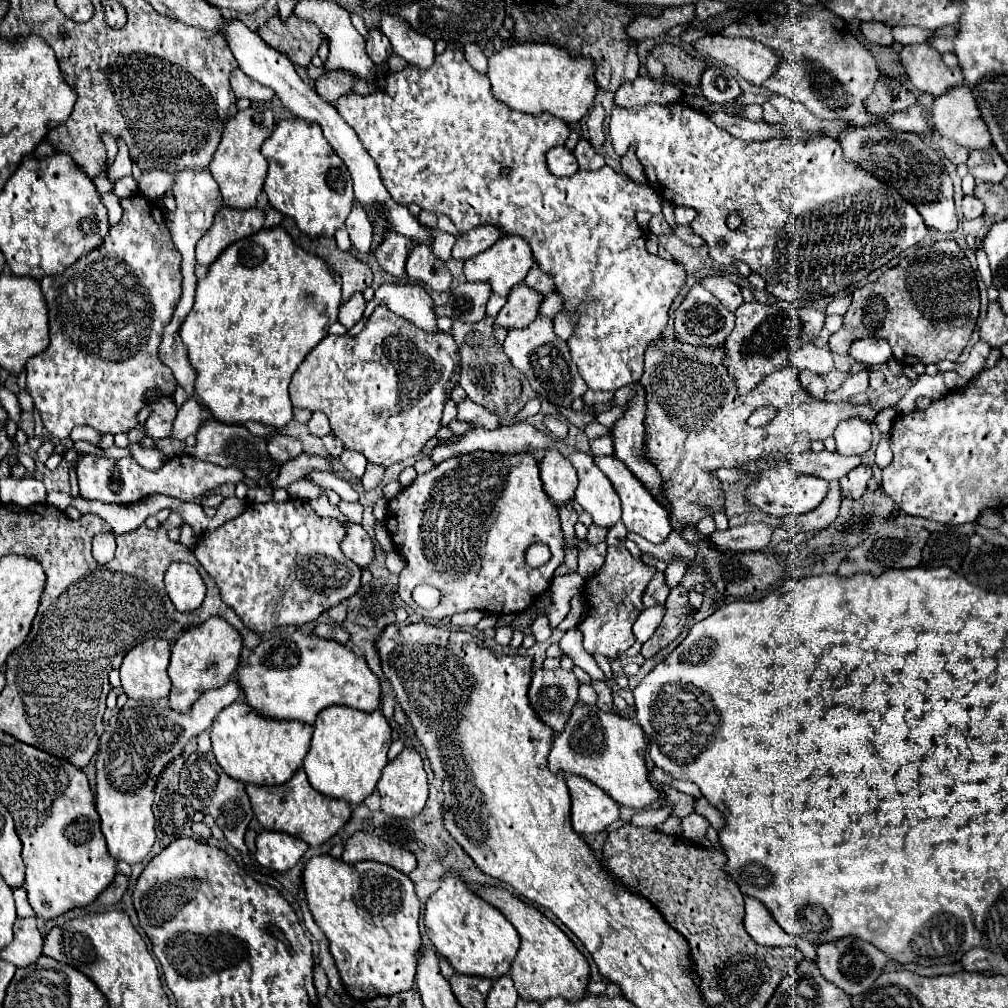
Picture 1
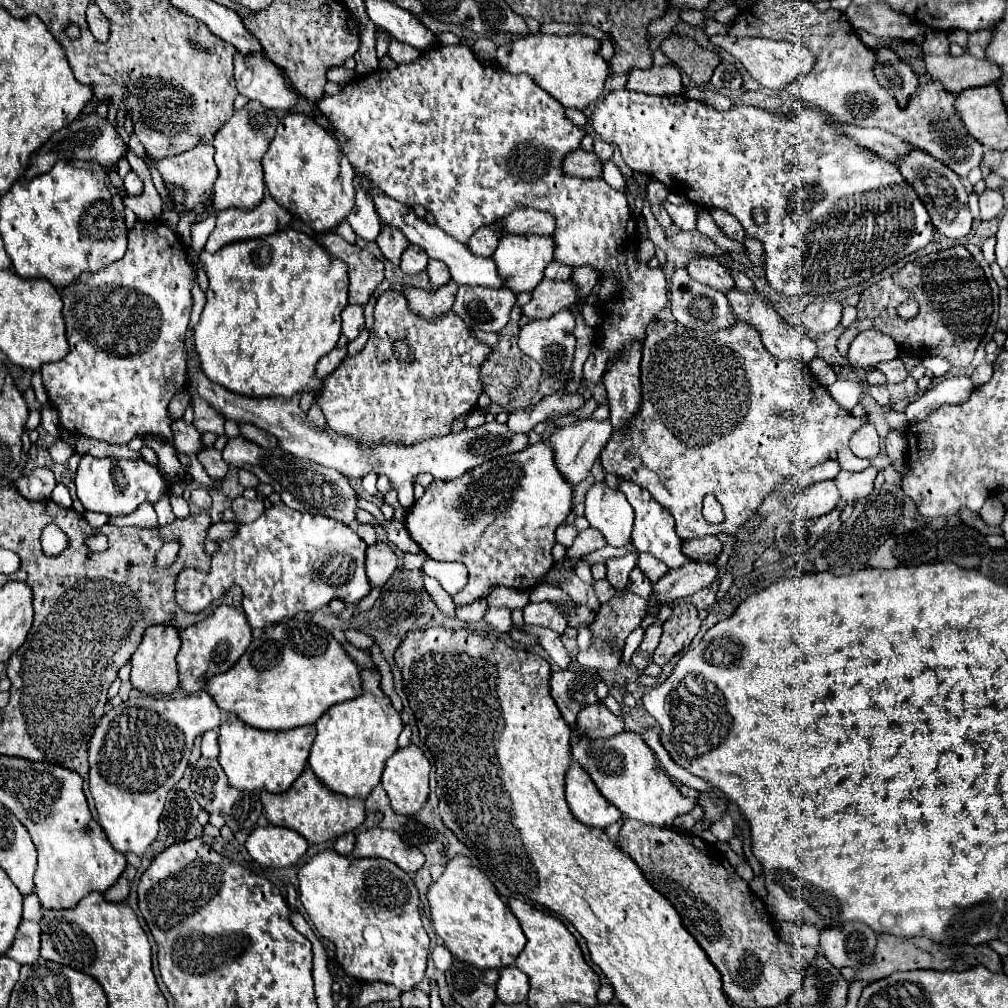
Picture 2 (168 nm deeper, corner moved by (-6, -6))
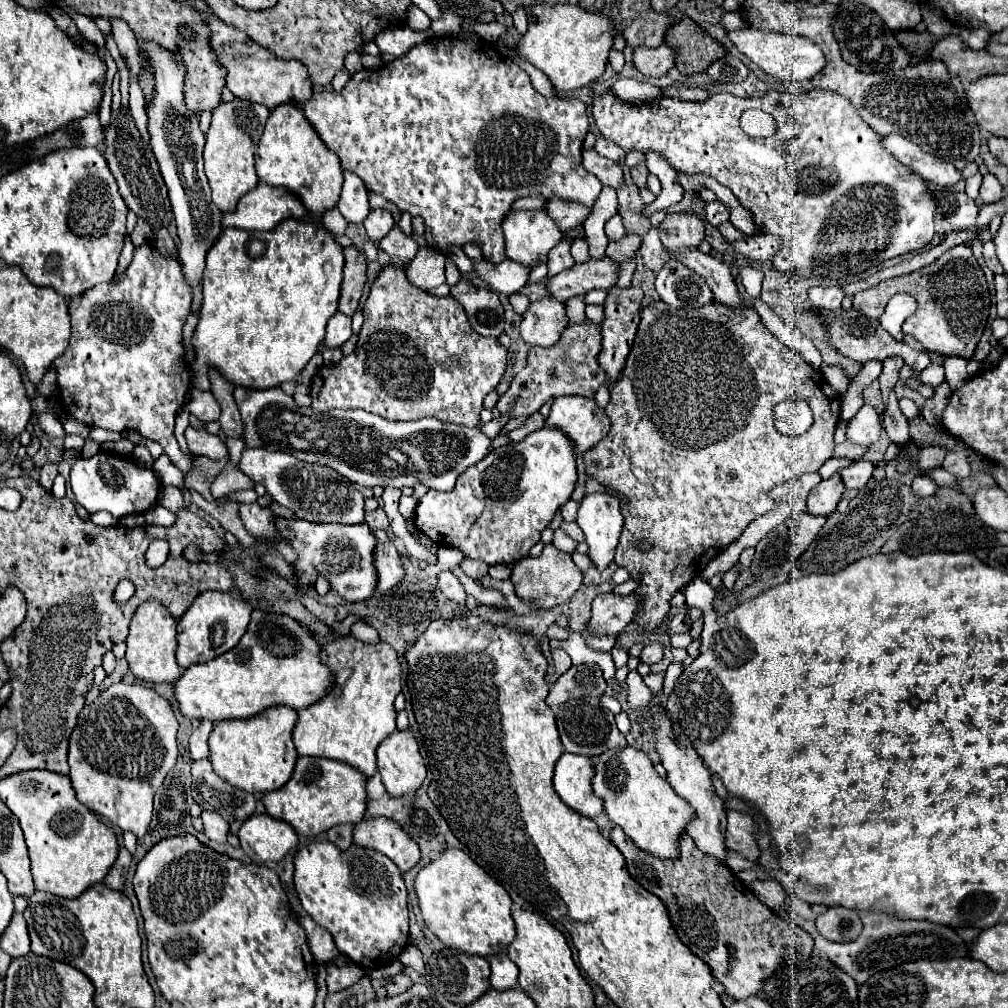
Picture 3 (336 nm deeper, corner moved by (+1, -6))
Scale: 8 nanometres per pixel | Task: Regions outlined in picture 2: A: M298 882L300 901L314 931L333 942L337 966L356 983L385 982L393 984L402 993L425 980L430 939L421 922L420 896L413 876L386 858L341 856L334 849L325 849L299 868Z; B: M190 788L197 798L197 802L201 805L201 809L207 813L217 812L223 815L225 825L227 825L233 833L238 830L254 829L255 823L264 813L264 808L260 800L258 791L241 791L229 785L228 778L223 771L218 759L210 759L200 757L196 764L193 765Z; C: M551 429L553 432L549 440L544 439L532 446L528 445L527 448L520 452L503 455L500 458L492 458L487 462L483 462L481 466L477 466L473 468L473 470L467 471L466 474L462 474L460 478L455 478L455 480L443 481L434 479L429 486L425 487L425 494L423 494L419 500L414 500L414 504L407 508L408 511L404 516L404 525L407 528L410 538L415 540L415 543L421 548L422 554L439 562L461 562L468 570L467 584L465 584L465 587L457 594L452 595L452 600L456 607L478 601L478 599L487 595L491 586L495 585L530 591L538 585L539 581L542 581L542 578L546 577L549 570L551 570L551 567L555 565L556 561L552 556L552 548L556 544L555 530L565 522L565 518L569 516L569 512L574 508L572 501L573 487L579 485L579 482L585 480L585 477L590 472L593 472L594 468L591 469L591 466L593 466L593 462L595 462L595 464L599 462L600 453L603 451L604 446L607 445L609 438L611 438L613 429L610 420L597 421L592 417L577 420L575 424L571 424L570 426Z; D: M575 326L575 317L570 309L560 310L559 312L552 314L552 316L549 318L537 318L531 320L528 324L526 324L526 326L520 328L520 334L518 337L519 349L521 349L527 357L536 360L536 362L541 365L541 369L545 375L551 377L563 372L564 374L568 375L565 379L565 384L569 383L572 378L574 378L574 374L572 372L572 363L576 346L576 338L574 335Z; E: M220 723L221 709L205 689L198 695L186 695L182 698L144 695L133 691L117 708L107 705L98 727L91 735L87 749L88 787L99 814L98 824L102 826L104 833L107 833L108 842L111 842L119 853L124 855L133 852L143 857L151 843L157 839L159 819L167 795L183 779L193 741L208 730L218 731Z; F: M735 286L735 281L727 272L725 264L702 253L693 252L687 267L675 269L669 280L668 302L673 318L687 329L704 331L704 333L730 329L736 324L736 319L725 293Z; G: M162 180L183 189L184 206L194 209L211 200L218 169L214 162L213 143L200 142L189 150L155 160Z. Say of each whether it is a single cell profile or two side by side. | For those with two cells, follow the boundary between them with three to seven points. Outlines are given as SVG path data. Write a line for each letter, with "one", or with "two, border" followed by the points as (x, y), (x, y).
A: one
B: one
C: two, border (548, 440), (553, 451), (556, 468), (573, 486)
D: one
E: one
F: two, border (686, 267), (686, 271), (694, 279), (720, 289), (724, 293)
G: one

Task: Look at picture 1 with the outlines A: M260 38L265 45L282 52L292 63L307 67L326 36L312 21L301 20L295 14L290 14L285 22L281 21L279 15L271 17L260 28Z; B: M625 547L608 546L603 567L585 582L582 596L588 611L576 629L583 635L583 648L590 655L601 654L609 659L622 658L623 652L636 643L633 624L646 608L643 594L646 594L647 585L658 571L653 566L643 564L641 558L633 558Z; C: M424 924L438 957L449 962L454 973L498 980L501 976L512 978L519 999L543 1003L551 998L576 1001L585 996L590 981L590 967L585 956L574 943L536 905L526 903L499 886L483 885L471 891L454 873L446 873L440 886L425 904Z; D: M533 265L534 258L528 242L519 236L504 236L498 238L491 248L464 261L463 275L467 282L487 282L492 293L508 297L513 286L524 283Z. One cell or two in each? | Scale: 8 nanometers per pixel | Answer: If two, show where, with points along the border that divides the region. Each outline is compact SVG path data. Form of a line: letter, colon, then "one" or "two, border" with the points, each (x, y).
A: one
B: one
C: two, border (474, 892), (493, 905), (516, 929), (519, 936), (519, 944), (511, 960), (510, 974)
D: one

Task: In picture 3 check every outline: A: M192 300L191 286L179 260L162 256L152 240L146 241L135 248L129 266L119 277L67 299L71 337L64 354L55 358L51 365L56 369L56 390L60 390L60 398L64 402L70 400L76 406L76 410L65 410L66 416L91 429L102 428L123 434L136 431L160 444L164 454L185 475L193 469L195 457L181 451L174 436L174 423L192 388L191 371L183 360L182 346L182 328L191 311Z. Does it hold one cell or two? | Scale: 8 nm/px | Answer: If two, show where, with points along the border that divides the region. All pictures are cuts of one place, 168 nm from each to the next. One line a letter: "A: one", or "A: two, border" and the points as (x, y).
A: one

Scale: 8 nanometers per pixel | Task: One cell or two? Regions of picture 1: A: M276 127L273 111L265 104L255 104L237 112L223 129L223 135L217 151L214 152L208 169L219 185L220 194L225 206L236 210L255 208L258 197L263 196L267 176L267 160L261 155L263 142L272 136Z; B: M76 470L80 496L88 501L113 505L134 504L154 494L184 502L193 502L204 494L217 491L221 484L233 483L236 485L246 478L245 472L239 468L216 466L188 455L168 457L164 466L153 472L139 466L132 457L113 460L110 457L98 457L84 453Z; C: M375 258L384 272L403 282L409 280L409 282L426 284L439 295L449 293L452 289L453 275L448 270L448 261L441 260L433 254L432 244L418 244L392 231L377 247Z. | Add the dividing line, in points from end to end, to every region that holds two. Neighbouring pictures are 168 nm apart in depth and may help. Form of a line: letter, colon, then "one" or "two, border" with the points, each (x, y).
A: one
B: one
C: two, border (418, 245), (415, 245), (410, 250), (406, 258), (404, 270), (407, 279)

